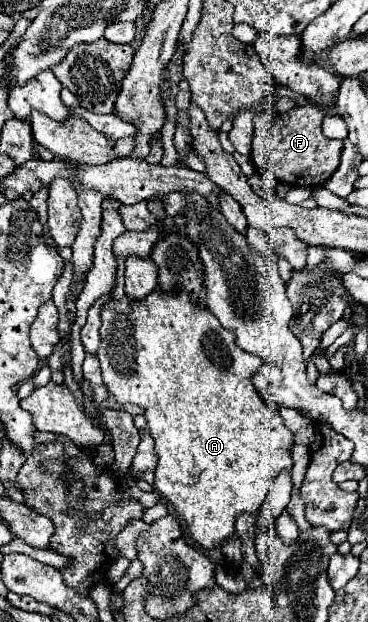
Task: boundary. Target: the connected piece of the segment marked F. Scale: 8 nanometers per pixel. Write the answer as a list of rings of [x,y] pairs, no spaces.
[[[305,105],[295,107],[285,115],[257,115],[255,117],[255,135],[251,147],[251,161],[257,173],[263,177],[263,171],[273,173],[275,181],[287,183],[291,187],[319,187],[323,185],[339,167],[343,141],[327,139],[321,131],[321,121],[325,107]]]

